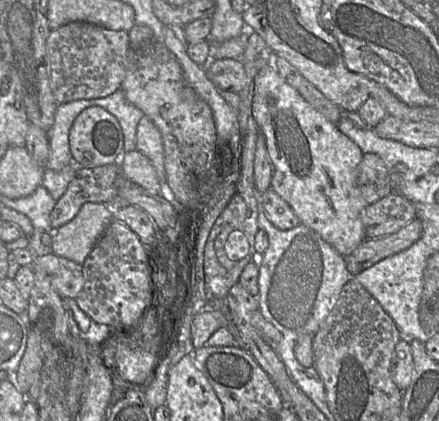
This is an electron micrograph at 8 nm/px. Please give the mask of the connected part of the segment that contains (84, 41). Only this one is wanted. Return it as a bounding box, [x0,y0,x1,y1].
[46,22,128,104]

